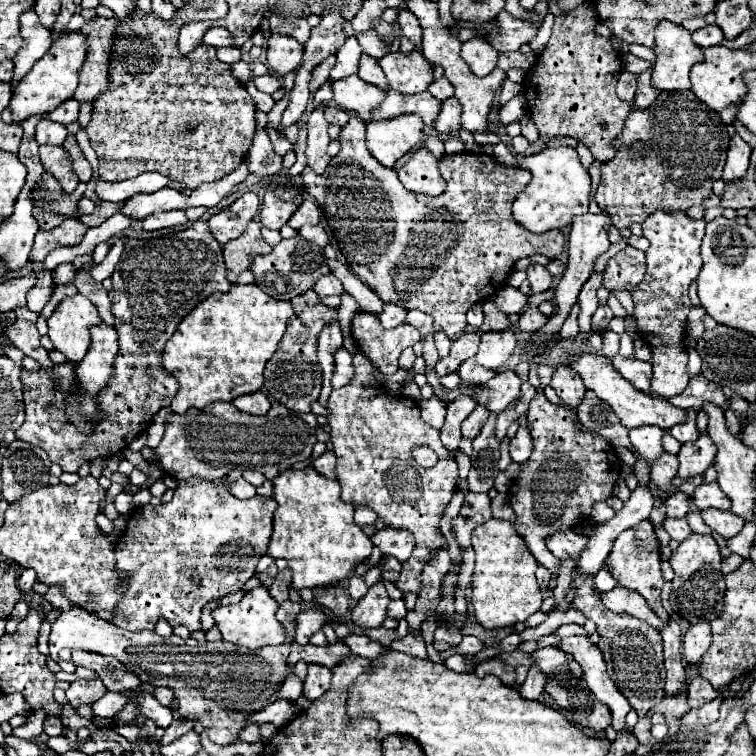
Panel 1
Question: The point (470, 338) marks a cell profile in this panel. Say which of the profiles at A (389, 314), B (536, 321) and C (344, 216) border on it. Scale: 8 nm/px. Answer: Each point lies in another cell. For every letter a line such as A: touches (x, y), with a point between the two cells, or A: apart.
A: apart
B: apart
C: touches (460, 335)

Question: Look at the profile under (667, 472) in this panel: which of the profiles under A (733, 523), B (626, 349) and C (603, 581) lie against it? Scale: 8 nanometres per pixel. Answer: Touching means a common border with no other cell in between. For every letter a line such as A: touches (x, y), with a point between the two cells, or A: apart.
A: apart
B: apart
C: apart

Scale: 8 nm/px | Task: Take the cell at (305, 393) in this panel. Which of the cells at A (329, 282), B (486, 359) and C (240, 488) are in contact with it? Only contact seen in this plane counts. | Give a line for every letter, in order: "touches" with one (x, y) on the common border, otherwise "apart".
A: touches (316, 294)
B: apart
C: apart

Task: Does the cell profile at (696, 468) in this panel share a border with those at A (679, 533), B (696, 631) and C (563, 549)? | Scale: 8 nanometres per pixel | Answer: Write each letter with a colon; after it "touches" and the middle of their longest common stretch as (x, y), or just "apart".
A: apart
B: apart
C: apart

